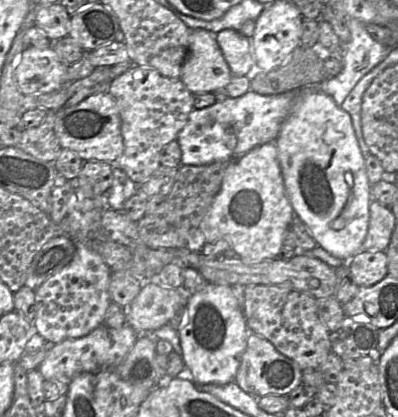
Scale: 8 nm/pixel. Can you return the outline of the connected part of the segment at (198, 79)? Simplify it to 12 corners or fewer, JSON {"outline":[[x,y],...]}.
{"outline":[[192,30],[180,80],[193,94],[227,87],[233,74],[217,34]]}

